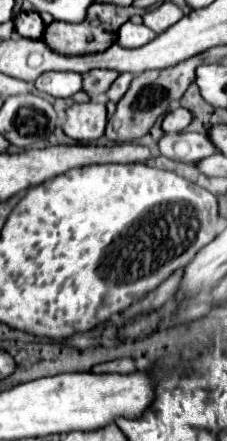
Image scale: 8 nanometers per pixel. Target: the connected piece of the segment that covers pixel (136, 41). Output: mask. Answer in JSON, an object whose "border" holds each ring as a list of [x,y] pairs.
{"border":[[[126,22],[118,32],[118,44],[124,46],[124,48],[140,48],[154,38],[156,38],[156,34],[144,24]]]}

